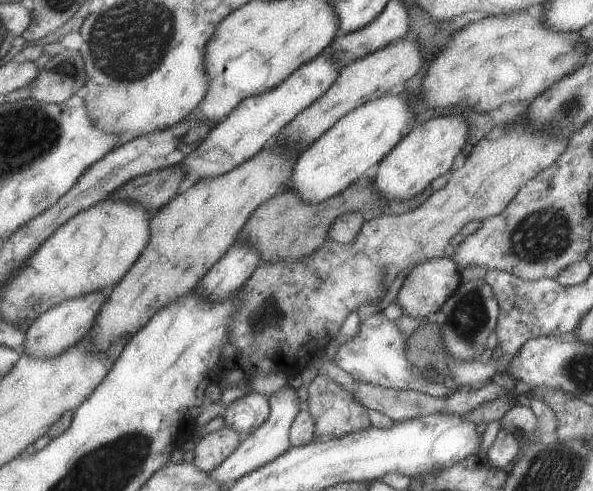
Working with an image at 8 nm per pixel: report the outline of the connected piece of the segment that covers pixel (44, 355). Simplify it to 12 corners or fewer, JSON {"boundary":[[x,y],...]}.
{"boundary":[[110,298],[68,299],[26,332],[24,354],[51,359],[79,345]]}

